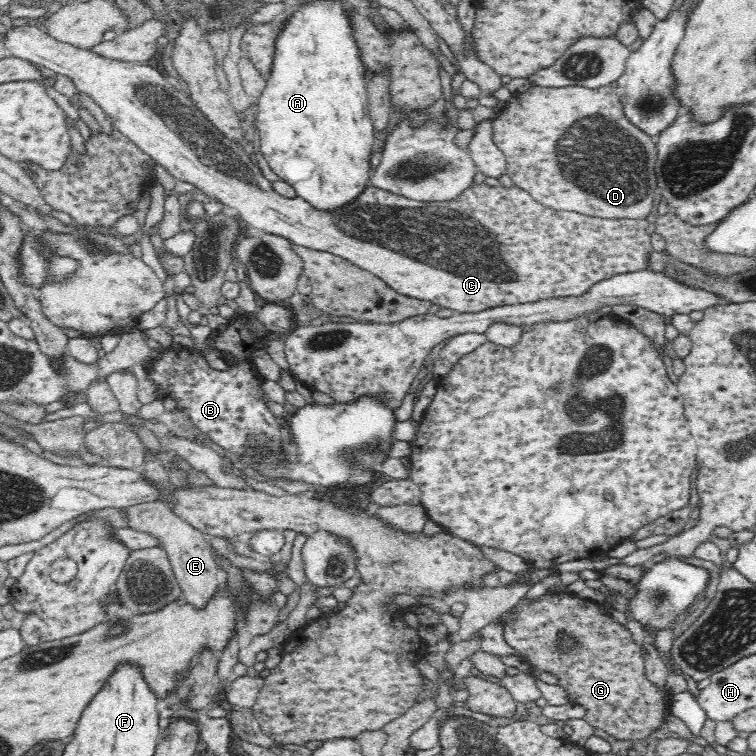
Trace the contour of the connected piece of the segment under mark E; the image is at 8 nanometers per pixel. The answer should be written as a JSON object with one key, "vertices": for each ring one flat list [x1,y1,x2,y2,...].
{"vertices":[[162,501,130,506,127,508,129,518,131,518,129,526,158,537,160,547,167,552,175,579,185,601,194,606,196,610,204,610,204,606,216,596,221,586,216,576,220,568,217,555,213,547,205,541,203,533,182,520,177,513,171,510,171,507,172,505,162,503]]}

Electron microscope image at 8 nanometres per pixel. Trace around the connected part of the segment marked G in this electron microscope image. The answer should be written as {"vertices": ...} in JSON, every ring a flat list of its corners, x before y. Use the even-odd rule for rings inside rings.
{"vertices":[[553,590,535,599,523,596,515,607,500,614,497,620,503,624,504,641,520,653,530,666,537,672,550,672,560,677,560,686,568,693,570,700,588,709,584,719,592,727,602,728,616,738,637,739,643,745,644,738,656,727,659,728,668,716,666,704,670,704,671,694,660,694,646,678,645,661,630,632,594,601,567,591]]}

